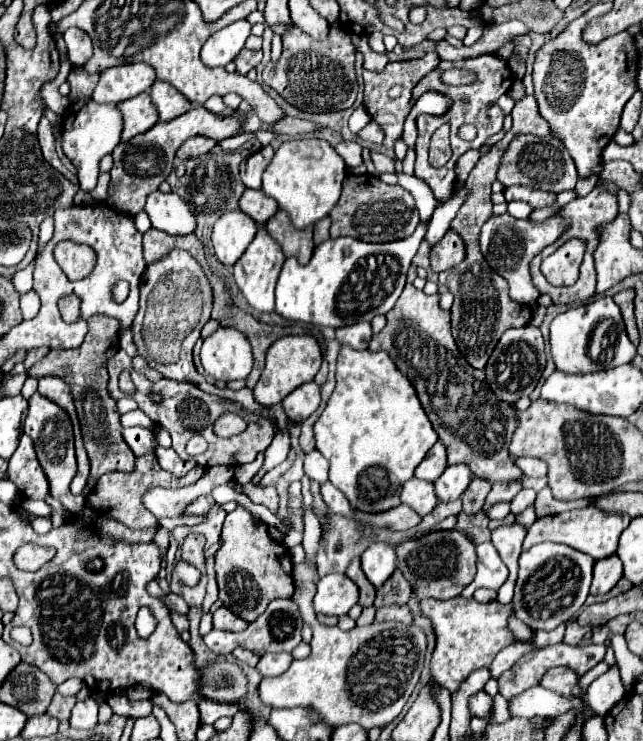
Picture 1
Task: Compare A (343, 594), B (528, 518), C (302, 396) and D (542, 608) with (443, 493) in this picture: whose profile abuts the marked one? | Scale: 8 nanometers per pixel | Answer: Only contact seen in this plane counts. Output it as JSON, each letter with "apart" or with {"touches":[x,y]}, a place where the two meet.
{"A":"apart","B":"apart","C":"apart","D":"apart"}

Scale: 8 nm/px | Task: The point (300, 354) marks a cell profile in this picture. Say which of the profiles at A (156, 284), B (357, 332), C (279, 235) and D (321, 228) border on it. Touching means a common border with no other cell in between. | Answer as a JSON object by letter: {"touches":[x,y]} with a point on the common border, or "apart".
{"A":{"touches":[257,401]},"B":"apart","C":"apart","D":"apart"}

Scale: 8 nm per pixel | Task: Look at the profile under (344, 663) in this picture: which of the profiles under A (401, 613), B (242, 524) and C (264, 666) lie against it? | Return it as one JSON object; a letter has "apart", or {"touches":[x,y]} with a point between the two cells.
{"A":{"touches":[394,621]},"B":{"touches":[293,581]},"C":{"touches":[279,674]}}

